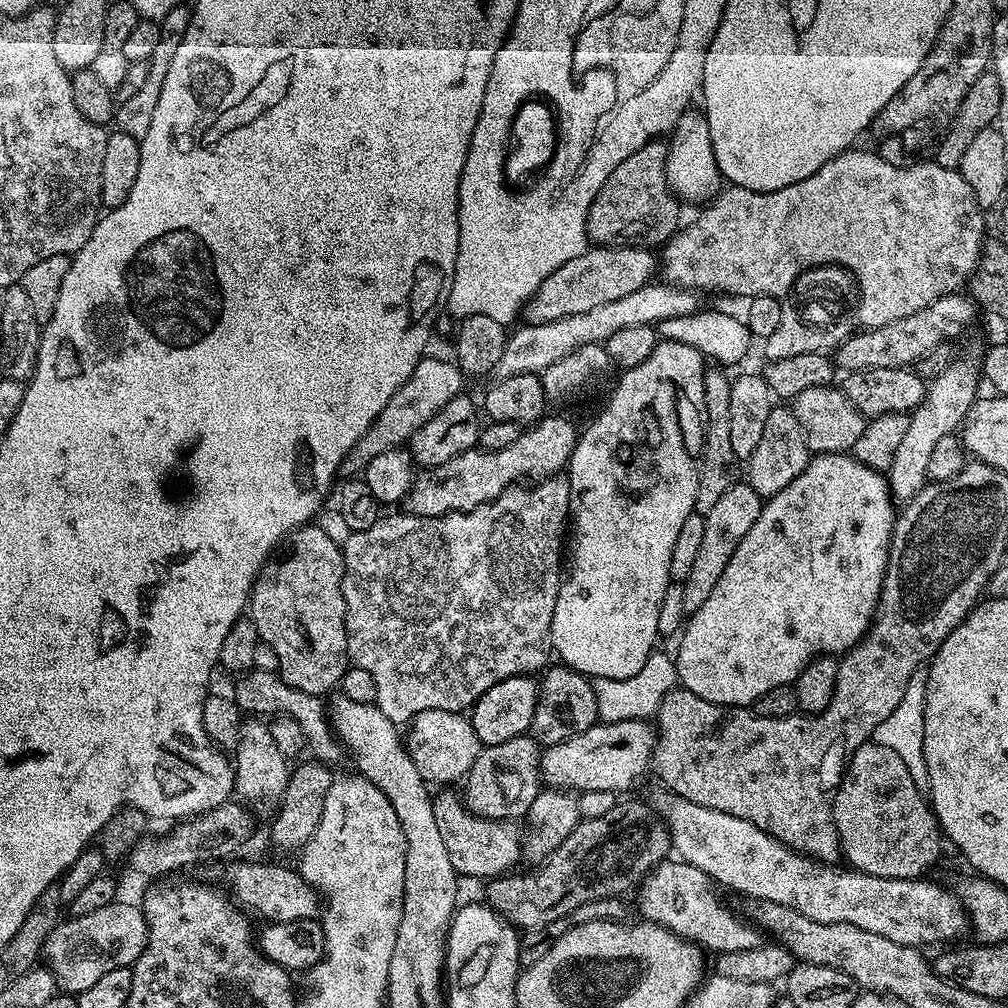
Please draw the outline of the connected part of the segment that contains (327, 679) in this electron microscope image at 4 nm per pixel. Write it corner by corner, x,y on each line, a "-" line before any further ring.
315,523
306,524
287,537
283,551
273,555
257,574
247,611
258,630
260,643
270,646
270,650
278,654
278,675
294,686
294,690
323,697
324,692
331,693
344,677
348,635
344,629
344,553
341,545
332,541
330,533
316,527

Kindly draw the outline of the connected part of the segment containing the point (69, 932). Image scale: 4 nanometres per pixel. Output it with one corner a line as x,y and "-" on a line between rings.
113,902
102,906
102,910
93,910
90,914
81,916
68,916
61,919
56,925
56,929
46,938
43,955
48,956
47,967
56,978
56,987
64,994
79,994
82,990
87,990
102,978
110,970
119,968
131,968
142,954
142,950
148,941
148,923
144,917
143,907
132,904
120,904

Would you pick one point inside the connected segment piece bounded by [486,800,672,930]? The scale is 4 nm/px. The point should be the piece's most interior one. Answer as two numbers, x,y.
604,856

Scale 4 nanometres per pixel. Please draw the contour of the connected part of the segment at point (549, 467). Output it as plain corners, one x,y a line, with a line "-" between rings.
545,415
539,422
521,431
516,441
506,446
506,450
464,452
461,456
450,458
450,462
442,462
442,466
427,469
426,474
420,474
424,476
417,475
402,501
403,511
410,516
445,516
451,512
469,512
489,504
507,488
521,482
539,482
563,473
577,439
578,428
566,417

